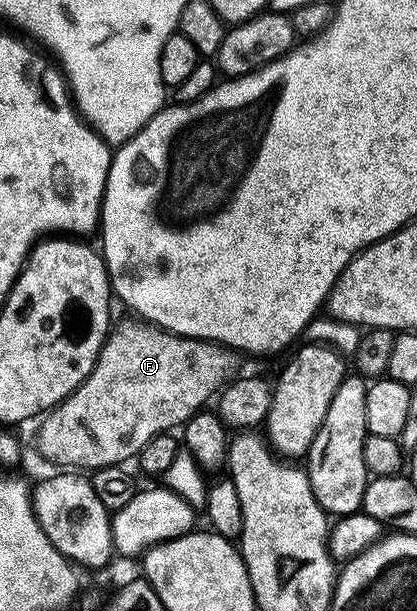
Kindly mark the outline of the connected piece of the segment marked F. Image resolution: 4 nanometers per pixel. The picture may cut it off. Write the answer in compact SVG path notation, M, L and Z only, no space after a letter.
M138 319L127 320L131 321L123 321L120 325L118 322L114 326L91 378L75 392L75 396L64 401L42 422L39 453L45 460L59 465L55 467L66 467L71 471L94 471L107 469L111 465L122 466L127 463L123 461L130 457L131 460L138 458L139 452L152 439L170 434L178 425L179 428L186 426L192 417L204 412L205 407L210 406L207 404L211 396L213 401L232 376L230 373L235 369L237 357L224 346L164 333L155 325L148 325Z

